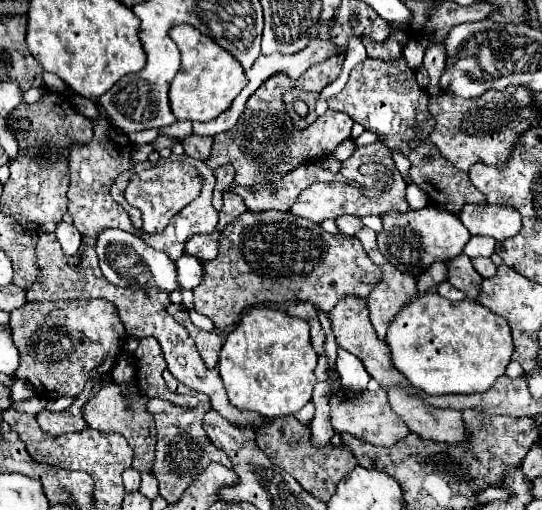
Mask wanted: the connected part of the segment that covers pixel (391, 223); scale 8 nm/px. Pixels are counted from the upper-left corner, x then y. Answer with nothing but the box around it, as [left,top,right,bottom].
[378,205,470,277]

